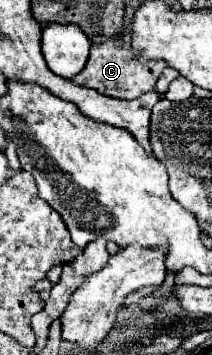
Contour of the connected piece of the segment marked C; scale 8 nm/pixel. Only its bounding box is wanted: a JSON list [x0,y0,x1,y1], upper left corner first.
[72,36,166,100]

